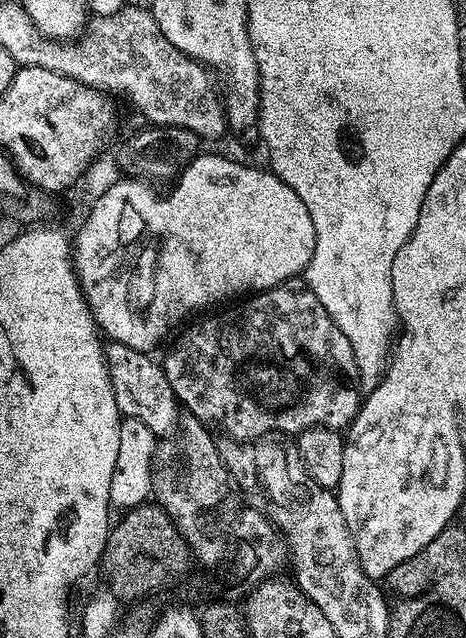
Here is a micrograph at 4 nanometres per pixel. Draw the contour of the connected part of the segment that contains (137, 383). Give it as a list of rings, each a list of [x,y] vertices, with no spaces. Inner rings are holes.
[[[111,343],[109,347],[105,349],[104,359],[108,365],[110,389],[116,398],[119,413],[123,417],[142,422],[147,433],[165,437],[176,426],[176,399],[164,370],[157,365],[153,355],[132,350],[123,344]]]

